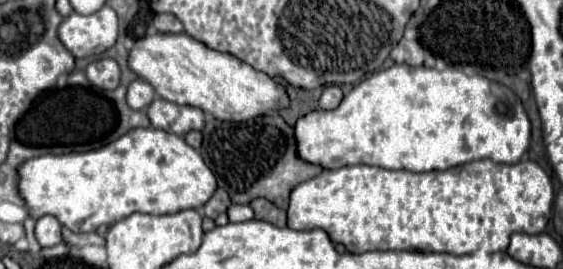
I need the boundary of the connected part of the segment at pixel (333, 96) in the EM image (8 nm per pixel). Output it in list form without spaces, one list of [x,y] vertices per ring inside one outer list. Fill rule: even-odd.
[[[327,85],[321,93],[321,99],[319,99],[319,107],[321,109],[335,109],[339,105],[343,97],[343,89],[339,85]]]

